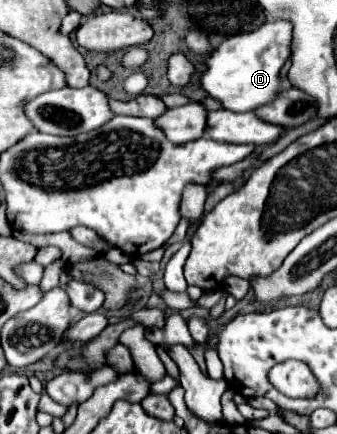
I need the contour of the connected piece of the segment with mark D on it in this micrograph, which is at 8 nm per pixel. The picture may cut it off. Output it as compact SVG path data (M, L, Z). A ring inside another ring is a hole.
M269 20L261 28L245 34L237 34L221 42L221 46L207 58L207 70L201 76L203 90L221 100L227 110L249 112L263 104L273 102L289 80L281 76L291 52L291 24Z

